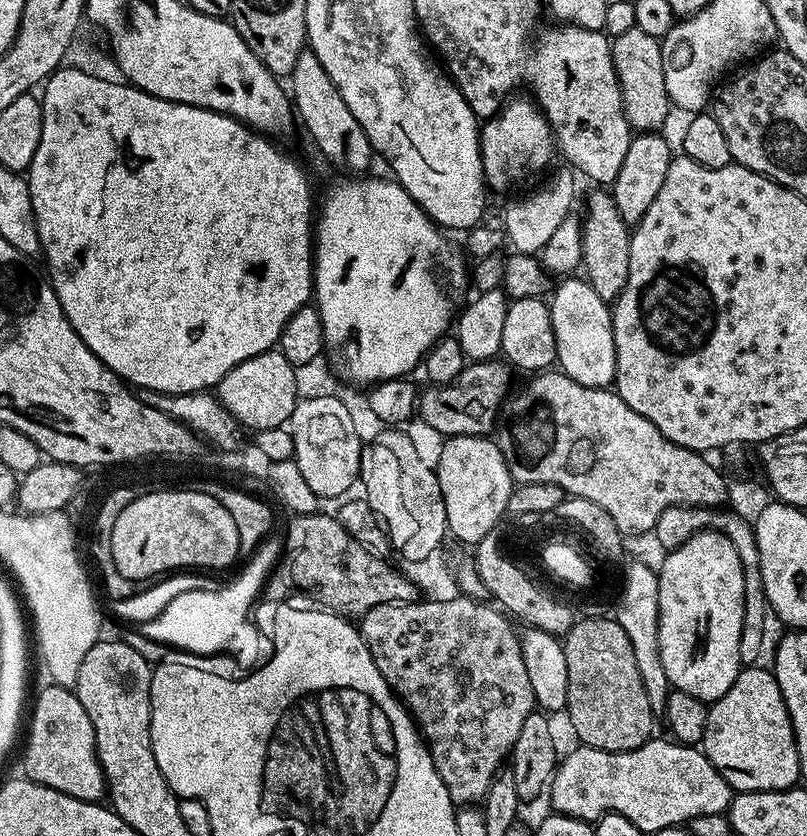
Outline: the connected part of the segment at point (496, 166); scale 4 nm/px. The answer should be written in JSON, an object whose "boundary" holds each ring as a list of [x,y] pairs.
{"boundary":[[[512,98],[495,116],[485,119],[480,129],[480,157],[484,163],[484,183],[489,189],[504,192],[515,180],[540,172],[554,156],[554,133],[544,113],[531,99]]]}

